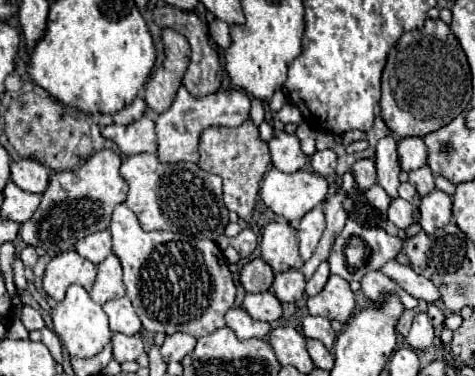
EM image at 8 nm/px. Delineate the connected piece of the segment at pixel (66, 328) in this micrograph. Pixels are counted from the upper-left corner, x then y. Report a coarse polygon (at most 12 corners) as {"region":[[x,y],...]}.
{"region":[[80,285],[54,307],[66,351],[94,357],[110,343],[108,315]]}

